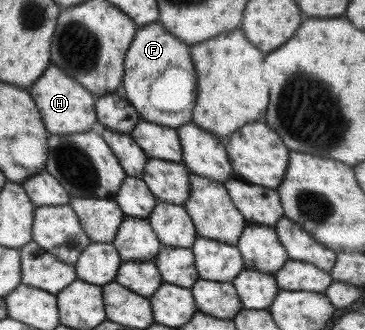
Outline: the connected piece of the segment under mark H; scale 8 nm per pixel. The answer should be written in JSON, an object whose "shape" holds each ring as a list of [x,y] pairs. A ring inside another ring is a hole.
{"shape":[[[50,65],[41,73],[37,81],[29,87],[29,95],[35,102],[41,122],[49,135],[79,134],[96,128],[95,96],[81,87],[73,78],[63,76],[61,69],[55,66]]]}

